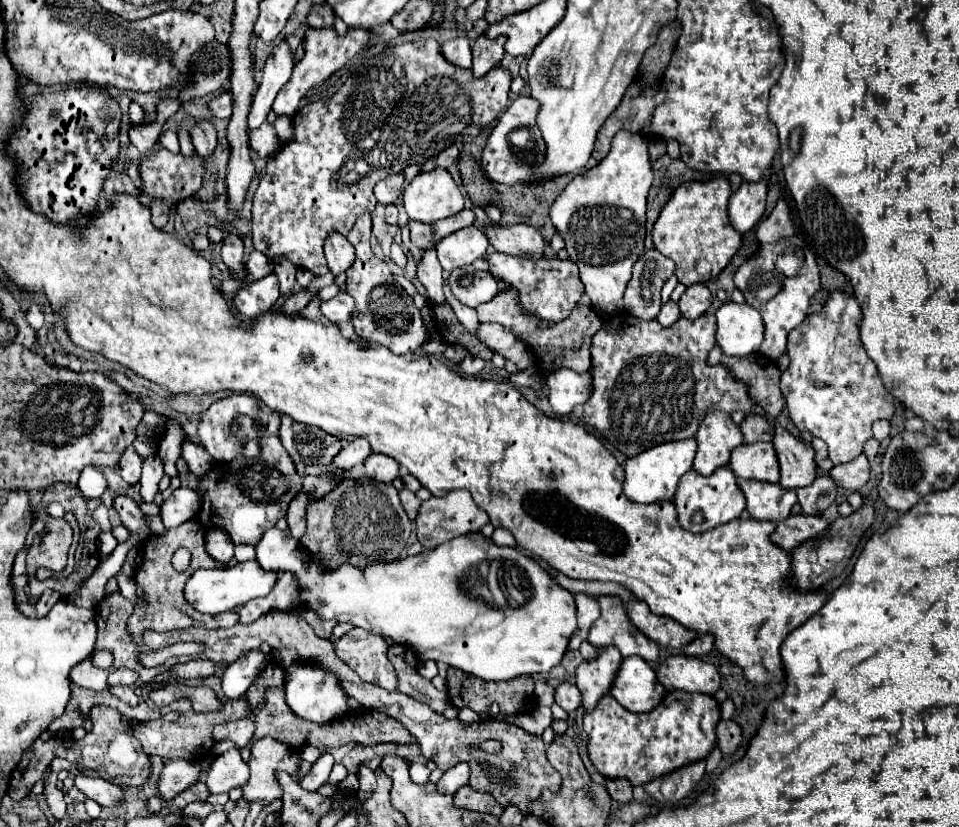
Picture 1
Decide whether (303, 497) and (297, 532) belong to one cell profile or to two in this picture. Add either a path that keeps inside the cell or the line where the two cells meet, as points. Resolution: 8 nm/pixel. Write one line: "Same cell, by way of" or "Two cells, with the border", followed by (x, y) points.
Same cell, by way of (295, 515)

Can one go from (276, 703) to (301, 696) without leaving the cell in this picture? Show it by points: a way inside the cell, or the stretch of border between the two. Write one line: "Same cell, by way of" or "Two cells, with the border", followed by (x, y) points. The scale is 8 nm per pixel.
Two cells, with the border (283, 686), (290, 709), (298, 717), (305, 720), (324, 724), (325, 722), (333, 721), (335, 718), (343, 717), (349, 710)

